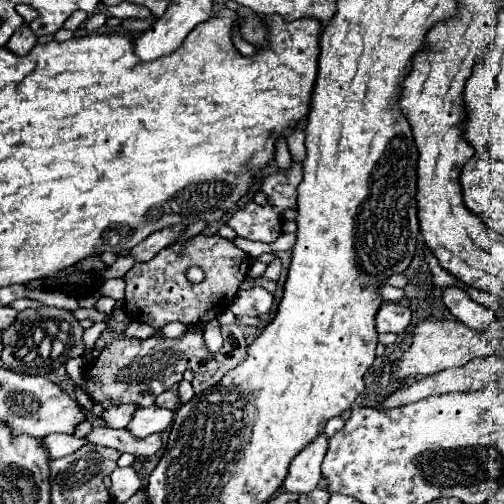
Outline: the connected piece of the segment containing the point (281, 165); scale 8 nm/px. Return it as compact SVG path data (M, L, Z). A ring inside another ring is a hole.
M282 137L278 138L276 142L275 160L277 167L280 170L288 170L292 163L292 157L288 149L287 142Z

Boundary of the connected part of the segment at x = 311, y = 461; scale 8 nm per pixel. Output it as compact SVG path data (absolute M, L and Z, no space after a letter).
M320 434L320 438L316 438L316 442L312 442L312 446L306 446L292 460L288 478L284 482L284 488L288 492L308 494L318 488L318 484L322 480L320 466L326 456L326 448L328 448L328 438L326 438L326 434Z

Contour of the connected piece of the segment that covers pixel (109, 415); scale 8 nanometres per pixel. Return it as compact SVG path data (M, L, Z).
M112 406L102 412L100 420L112 428L126 428L128 418L132 418L132 410L136 410L136 406Z

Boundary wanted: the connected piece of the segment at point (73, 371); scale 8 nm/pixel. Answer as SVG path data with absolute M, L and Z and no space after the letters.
M81 357L72 358L66 361L64 367L72 380L74 380L74 383L79 387L84 388L84 385L81 381L84 370L84 359Z

